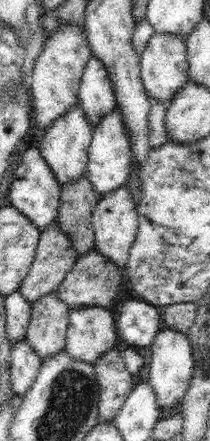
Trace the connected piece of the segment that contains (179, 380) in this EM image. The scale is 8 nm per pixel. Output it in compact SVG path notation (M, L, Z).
M161 327L150 346L150 362L149 383L154 387L160 412L163 413L164 408L168 412L170 407L183 402L194 376L194 357L187 333L172 327Z

